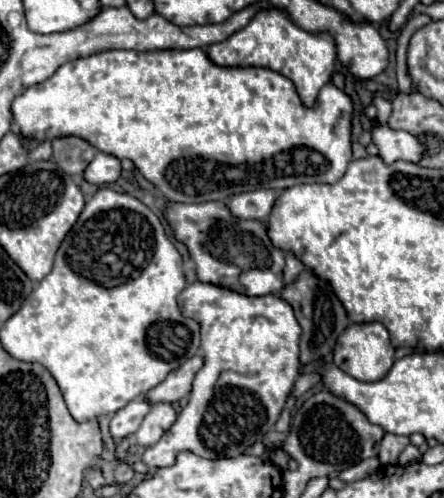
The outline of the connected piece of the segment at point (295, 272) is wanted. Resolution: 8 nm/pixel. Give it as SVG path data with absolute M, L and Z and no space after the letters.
M287 253L285 259L287 259L287 267L285 267L283 275L285 275L285 283L289 285L289 283L293 283L293 281L303 273L303 265L301 265L301 261L297 261L291 253Z

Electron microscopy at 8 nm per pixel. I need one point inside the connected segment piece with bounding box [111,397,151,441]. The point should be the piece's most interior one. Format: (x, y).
(127, 420)

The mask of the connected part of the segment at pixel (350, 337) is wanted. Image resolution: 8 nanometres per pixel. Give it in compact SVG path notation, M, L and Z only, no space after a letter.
M353 323L351 327L347 327L347 331L343 331L343 335L339 335L335 351L333 351L333 363L335 367L339 367L341 371L345 371L347 375L359 379L359 381L379 381L383 379L389 369L395 363L395 347L391 345L389 339L389 331L385 329L383 323Z

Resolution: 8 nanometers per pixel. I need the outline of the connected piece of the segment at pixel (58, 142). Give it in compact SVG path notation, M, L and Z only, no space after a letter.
M55 137L53 139L53 159L61 171L75 175L83 173L87 163L95 157L97 149L81 137Z

